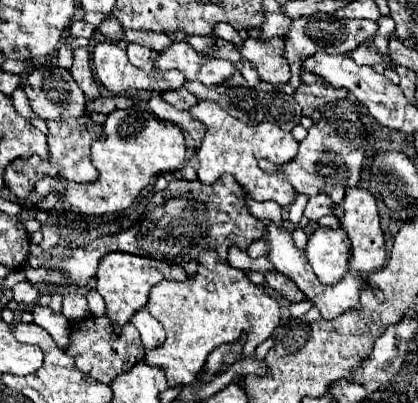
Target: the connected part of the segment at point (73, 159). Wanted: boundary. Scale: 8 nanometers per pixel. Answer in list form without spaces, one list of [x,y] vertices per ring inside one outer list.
[[[81,116],[81,118],[67,118],[67,120],[49,120],[47,134],[47,142],[49,142],[50,159],[56,164],[61,165],[61,174],[56,178],[73,182],[93,182],[97,180],[99,172],[97,168],[91,164],[89,158],[89,148],[91,142],[97,140],[103,134],[103,126],[95,124],[89,116]]]

